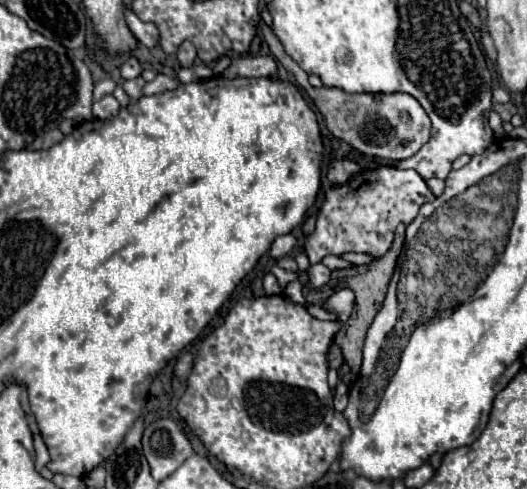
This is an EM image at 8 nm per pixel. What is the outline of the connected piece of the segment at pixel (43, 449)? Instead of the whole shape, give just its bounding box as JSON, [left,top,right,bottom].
[34,443,50,471]

